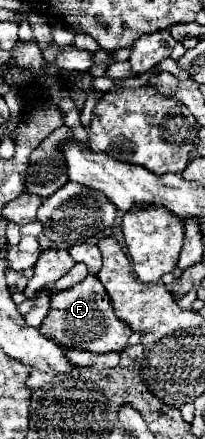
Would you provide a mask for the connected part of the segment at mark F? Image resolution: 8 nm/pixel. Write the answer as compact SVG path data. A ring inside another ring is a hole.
M86 276L80 284L52 294L50 310L40 324L40 332L58 346L66 344L66 348L78 348L96 354L122 352L132 334L130 326L114 316L110 298L106 296L106 290L96 276Z

